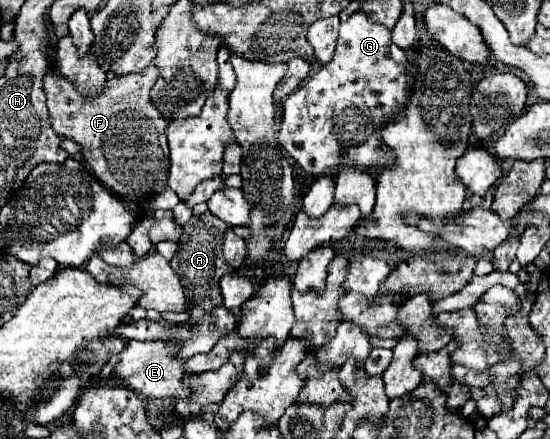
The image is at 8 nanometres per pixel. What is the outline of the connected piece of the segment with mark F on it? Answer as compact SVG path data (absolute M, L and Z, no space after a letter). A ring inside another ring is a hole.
M150 64L140 74L110 78L96 98L84 100L64 78L44 76L44 92L54 132L76 142L82 148L84 162L92 168L96 178L126 204L148 202L166 188L168 180L168 122L150 102L154 82L156 66Z

